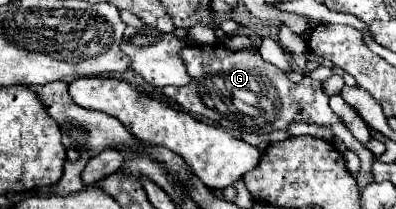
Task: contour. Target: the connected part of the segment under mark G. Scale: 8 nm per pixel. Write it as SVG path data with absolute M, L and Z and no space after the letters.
M221 43L185 47L181 51L181 59L187 67L187 73L193 77L193 81L185 87L165 87L163 95L177 101L177 105L183 107L187 113L203 117L207 119L207 123L229 131L233 137L239 137L245 131L269 135L271 131L287 129L287 125L293 121L327 125L333 129L333 135L343 139L347 149L361 159L361 167L355 175L359 191L363 191L363 185L373 183L373 177L371 177L371 165L375 161L373 153L367 151L351 135L347 125L331 111L329 97L323 93L321 83L309 77L305 77L301 83L293 83L281 69L263 61L257 47L245 49L245 51L255 51L255 53L251 53L251 57L241 57L245 55L241 53L241 49L231 51Z

